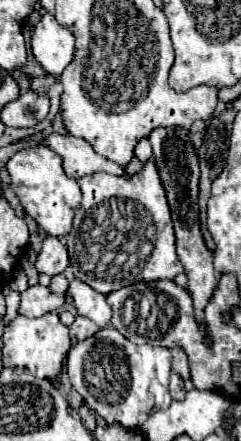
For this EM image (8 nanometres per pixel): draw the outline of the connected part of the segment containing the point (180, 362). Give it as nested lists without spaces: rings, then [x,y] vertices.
[[[173,347],[171,353],[173,353],[173,365],[171,365],[171,369],[175,373],[179,373],[187,381],[189,379],[189,363],[187,363],[185,351],[181,351],[181,347]]]

